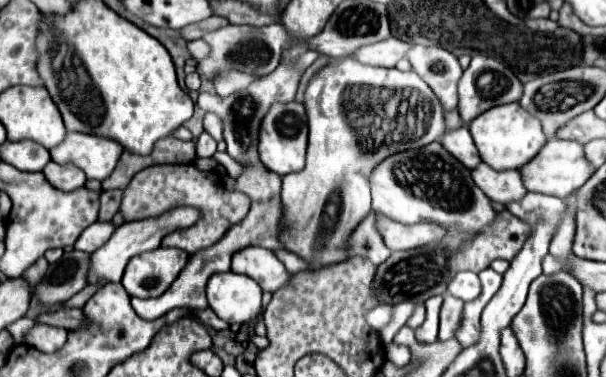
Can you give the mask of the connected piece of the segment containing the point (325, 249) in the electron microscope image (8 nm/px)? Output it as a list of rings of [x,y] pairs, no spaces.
[[[352,56],[332,60],[316,70],[304,92],[304,108],[308,116],[308,154],[306,166],[298,174],[282,178],[282,198],[288,208],[288,224],[292,224],[292,236],[288,236],[288,250],[322,268],[344,260],[340,244],[344,236],[364,220],[370,208],[370,174],[386,158],[410,150],[428,146],[440,140],[444,134],[444,110],[430,90],[430,86],[416,72],[400,72],[396,68],[378,68],[358,62]]]

